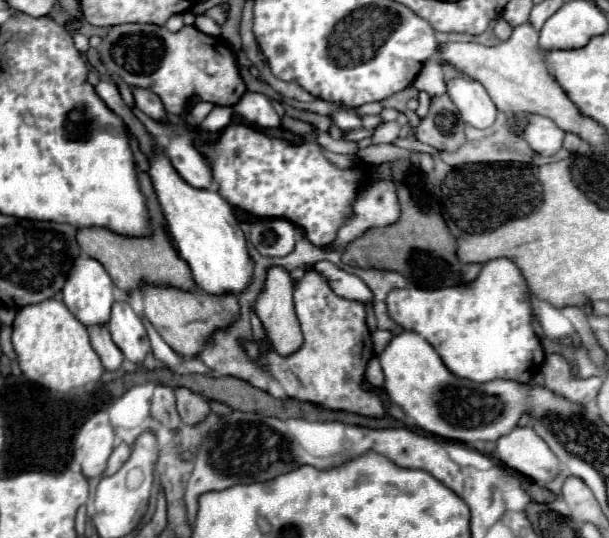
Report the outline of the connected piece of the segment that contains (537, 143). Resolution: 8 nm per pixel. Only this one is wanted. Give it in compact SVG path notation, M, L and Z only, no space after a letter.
M531 114L529 124L523 130L523 138L529 142L529 146L537 154L553 156L563 146L565 132L559 130L559 126L555 126L555 122L551 122L549 118L539 116L539 114Z

